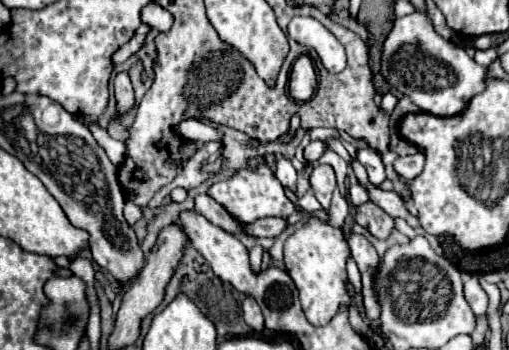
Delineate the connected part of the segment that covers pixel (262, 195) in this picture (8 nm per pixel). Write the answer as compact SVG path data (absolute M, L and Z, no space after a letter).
M264 159L255 169L242 168L236 171L229 180L213 184L209 190L209 196L215 198L221 206L225 206L243 224L249 224L263 216L287 218L294 211L294 204L287 198L284 188Z

